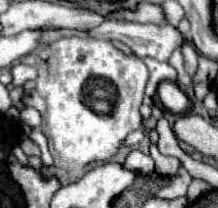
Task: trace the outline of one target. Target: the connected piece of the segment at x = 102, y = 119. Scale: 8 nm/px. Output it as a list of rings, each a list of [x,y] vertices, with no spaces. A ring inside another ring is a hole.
[[[82,37],[58,39],[58,41],[46,45],[38,53],[36,69],[38,69],[36,91],[46,101],[46,113],[44,113],[46,137],[52,141],[52,147],[58,153],[58,157],[56,157],[58,163],[54,163],[56,167],[60,167],[64,171],[84,171],[90,163],[96,163],[96,161],[106,163],[120,151],[126,135],[140,127],[140,123],[142,123],[140,105],[144,99],[144,87],[148,81],[148,67],[144,65],[144,61],[140,57],[126,55],[124,51],[114,47],[112,41],[88,39],[88,37],[86,39],[82,39]],[[98,99],[110,103],[112,111],[96,113],[92,109],[92,103]]]

